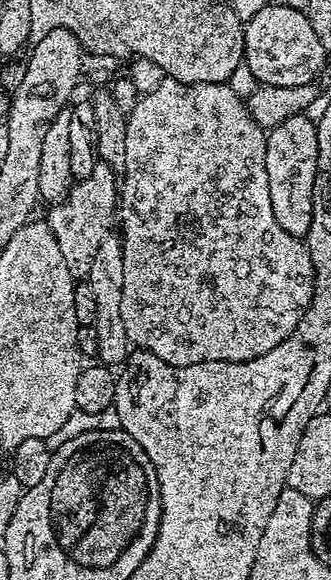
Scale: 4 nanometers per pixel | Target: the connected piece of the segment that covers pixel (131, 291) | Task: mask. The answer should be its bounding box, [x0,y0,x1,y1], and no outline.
[116,78,314,368]

